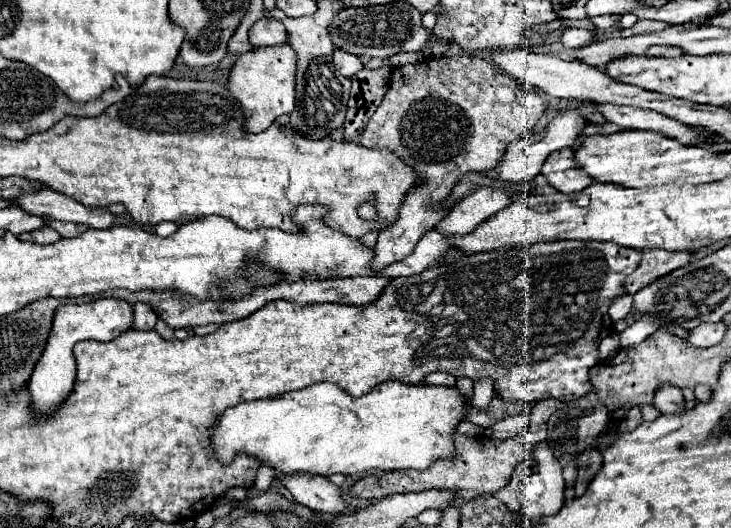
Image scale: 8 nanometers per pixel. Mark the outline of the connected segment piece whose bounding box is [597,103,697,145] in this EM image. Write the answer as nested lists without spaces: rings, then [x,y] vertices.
[[[597,105],[597,111],[611,123],[621,125],[625,129],[647,129],[647,131],[659,131],[667,133],[673,139],[681,139],[681,143],[689,143],[697,139],[697,133],[689,129],[687,125],[681,125],[679,121],[673,121],[665,115],[647,111],[647,109],[637,109],[637,107],[625,107],[625,105]]]

